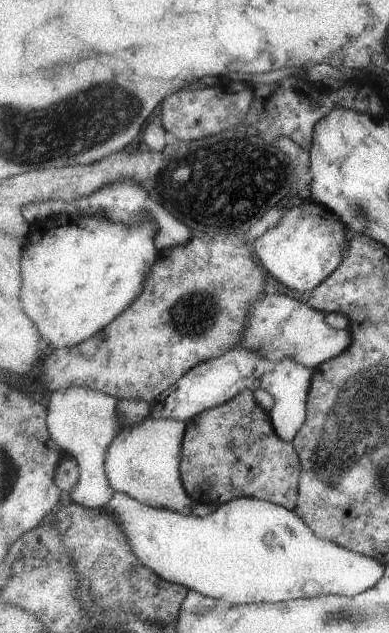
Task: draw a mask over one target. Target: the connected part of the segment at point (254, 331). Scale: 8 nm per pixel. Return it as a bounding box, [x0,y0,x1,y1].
[237,292,352,369]

